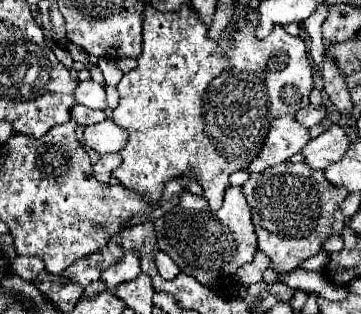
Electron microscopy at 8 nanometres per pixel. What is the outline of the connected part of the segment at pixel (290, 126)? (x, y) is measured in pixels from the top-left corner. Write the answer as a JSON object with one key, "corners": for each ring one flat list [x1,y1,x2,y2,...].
{"corners":[[282,116,272,122,266,142,258,156,246,168,248,172,262,172,270,166,286,162,290,156,298,154,308,142,308,130,302,128,294,116]]}

